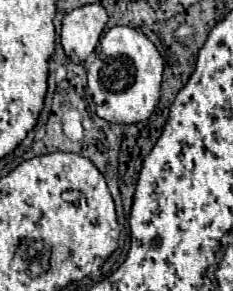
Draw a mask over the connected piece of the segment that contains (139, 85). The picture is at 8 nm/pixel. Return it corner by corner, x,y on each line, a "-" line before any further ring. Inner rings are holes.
112,26
100,40
88,68
88,92
94,98
96,114
114,124
134,124
146,120
158,106
164,60
156,46
130,26

